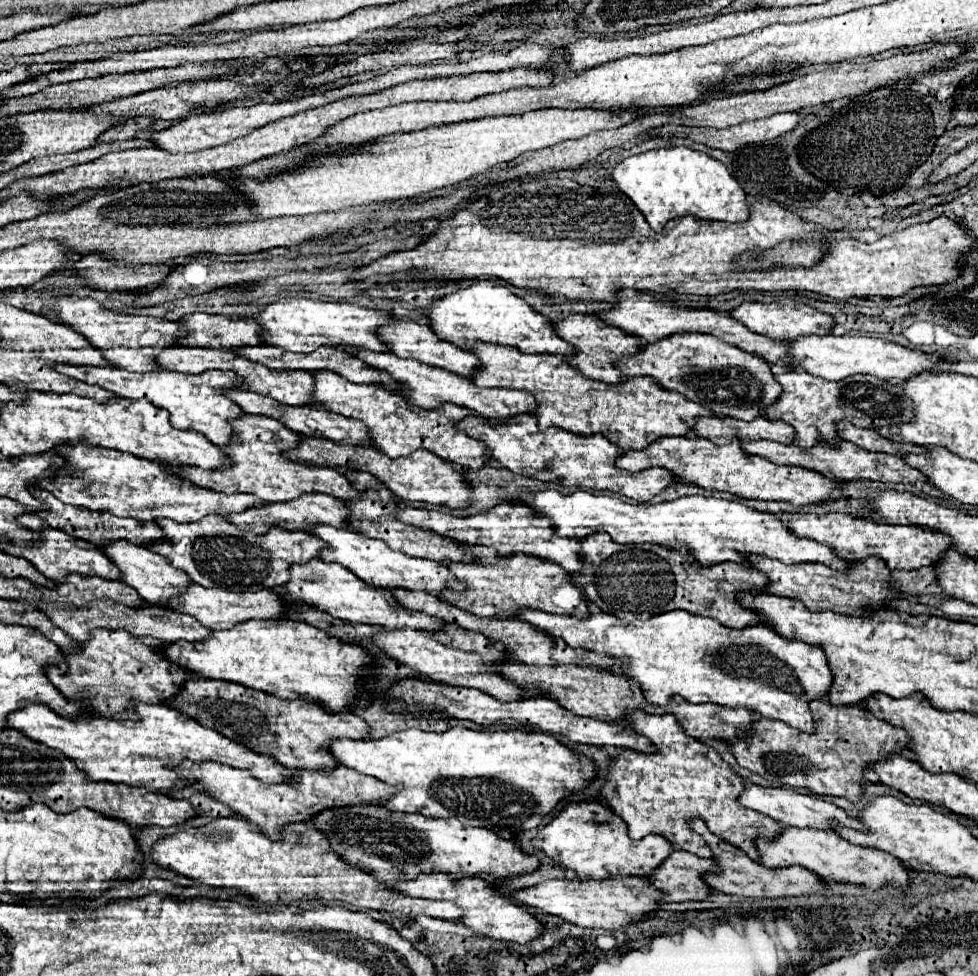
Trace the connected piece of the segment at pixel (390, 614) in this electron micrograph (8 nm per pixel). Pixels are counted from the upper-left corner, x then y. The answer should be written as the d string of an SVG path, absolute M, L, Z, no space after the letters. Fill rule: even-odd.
M309 560L305 564L291 564L289 566L289 582L285 584L287 596L297 604L307 604L317 608L333 618L347 620L347 622L363 622L363 624L377 624L383 628L413 628L413 630L439 630L443 626L441 620L427 616L423 612L413 612L403 608L389 590L365 586L355 574L345 570L339 564L327 564L321 560Z

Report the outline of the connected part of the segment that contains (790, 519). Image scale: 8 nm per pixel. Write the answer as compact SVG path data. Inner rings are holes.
M783 512L783 524L799 538L809 538L827 544L845 562L857 562L867 556L881 558L891 570L915 570L921 566L931 566L949 548L949 536L933 532L921 526L889 526L877 524L871 518L849 516L849 514L809 514L809 512Z

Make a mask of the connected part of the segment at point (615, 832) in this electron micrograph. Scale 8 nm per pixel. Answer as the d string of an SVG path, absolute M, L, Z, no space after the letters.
M597 800L569 802L533 840L531 844L543 850L561 868L571 870L577 878L609 878L609 876L649 876L671 852L673 846L663 836L645 836L631 840L627 824L605 804Z

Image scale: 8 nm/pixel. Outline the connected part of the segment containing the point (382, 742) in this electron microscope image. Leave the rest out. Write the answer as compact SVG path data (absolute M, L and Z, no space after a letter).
M455 726L443 734L423 730L403 730L379 740L351 740L335 738L327 746L337 762L355 768L357 772L375 776L377 780L399 788L391 798L381 800L381 806L393 812L419 812L435 818L455 816L461 824L489 828L501 838L515 838L517 832L529 830L541 824L541 818L549 814L557 802L575 790L581 790L587 780L593 778L593 764L581 754L571 752L559 740L545 732L475 732L463 726Z

